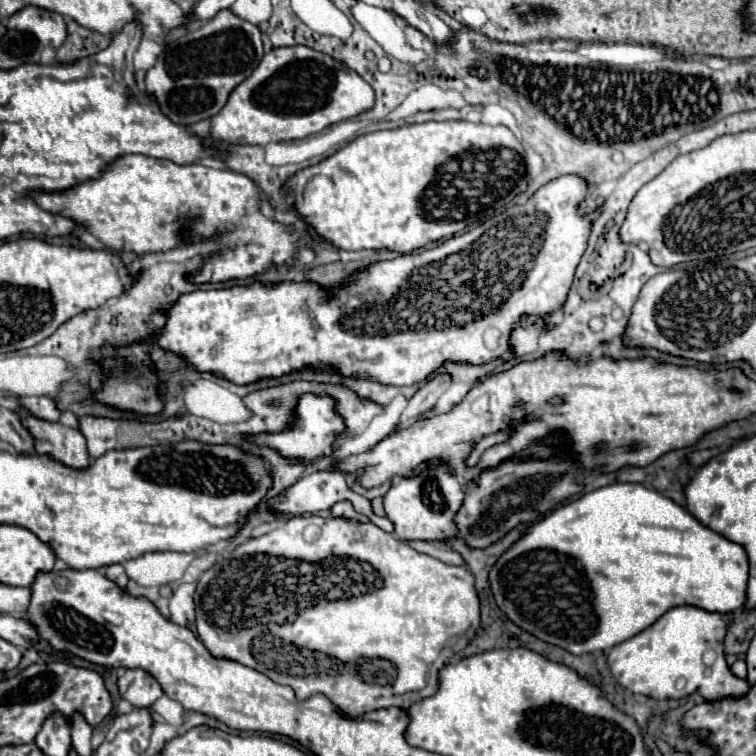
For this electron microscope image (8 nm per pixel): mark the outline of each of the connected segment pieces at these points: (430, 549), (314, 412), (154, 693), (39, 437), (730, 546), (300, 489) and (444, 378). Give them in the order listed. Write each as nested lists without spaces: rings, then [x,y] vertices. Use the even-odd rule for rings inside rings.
[[[410,540],[408,541],[408,545],[420,553],[431,555],[445,563],[457,566],[465,564],[456,551],[451,551],[438,543]]]
[[[303,395],[299,399],[299,405],[295,409],[295,425],[289,431],[283,431],[279,435],[259,435],[259,439],[253,439],[259,445],[269,445],[275,451],[279,451],[285,457],[291,459],[307,459],[313,461],[321,455],[329,455],[331,447],[339,435],[339,431],[343,431],[343,421],[339,419],[339,415],[335,415],[333,409],[333,399],[329,397],[317,397],[317,395]]]
[[[125,669],[117,681],[119,693],[133,707],[151,707],[161,695],[161,687],[153,675],[143,669]]]
[[[31,415],[23,417],[23,425],[35,437],[37,455],[49,455],[51,459],[55,459],[71,469],[89,467],[91,455],[87,451],[87,441],[81,431],[65,427],[61,423],[41,421]]]
[[[615,483],[615,485],[607,485],[607,487],[581,495],[577,501],[553,511],[549,517],[545,517],[543,521],[533,525],[519,543],[515,543],[507,553],[503,553],[499,557],[499,561],[495,563],[495,567],[489,573],[489,583],[491,583],[491,591],[495,595],[497,605],[505,611],[505,615],[515,625],[519,625],[521,629],[525,629],[527,633],[535,635],[541,641],[567,649],[573,655],[585,655],[585,653],[603,651],[603,649],[615,647],[617,643],[627,641],[629,637],[633,637],[633,635],[641,633],[643,629],[647,629],[649,625],[653,625],[671,607],[691,605],[691,607],[705,609],[709,613],[739,611],[739,609],[743,609],[743,605],[747,601],[747,577],[749,577],[749,557],[739,543],[733,543],[733,541],[725,539],[723,535],[719,535],[717,531],[705,527],[687,509],[683,509],[681,505],[677,505],[675,501],[671,501],[669,497],[661,495],[655,489],[647,489],[639,483]]]
[[[317,471],[317,473],[305,473],[303,479],[299,479],[299,483],[295,483],[295,487],[291,487],[291,491],[285,491],[283,495],[279,495],[277,499],[273,499],[269,505],[273,509],[279,509],[283,513],[293,513],[293,515],[303,515],[303,513],[317,513],[321,509],[329,509],[331,505],[335,505],[337,501],[343,501],[343,499],[351,499],[351,502],[356,511],[365,514],[371,522],[377,525],[382,530],[393,533],[394,526],[387,519],[387,517],[378,517],[374,515],[370,501],[361,496],[355,495],[349,487],[347,487],[347,481],[345,481],[345,475],[343,471]]]
[[[435,375],[431,381],[427,381],[407,403],[405,411],[401,413],[401,419],[397,423],[397,429],[409,427],[413,421],[417,421],[421,415],[431,411],[441,397],[441,393],[451,385],[449,375]]]

